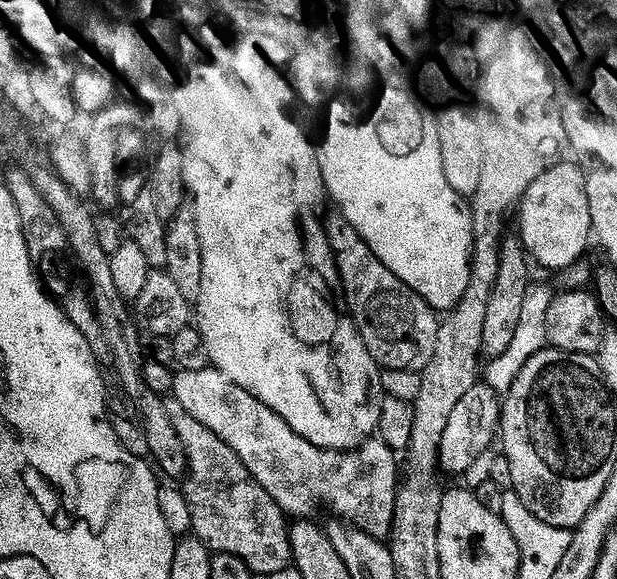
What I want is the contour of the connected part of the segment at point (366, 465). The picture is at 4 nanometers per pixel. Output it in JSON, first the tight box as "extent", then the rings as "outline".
{"extent":[172,367,400,539],"outline":[[[207,367],[200,371],[188,371],[178,369],[174,373],[174,388],[172,395],[192,415],[212,431],[248,467],[252,479],[272,495],[272,499],[282,508],[282,512],[294,519],[310,519],[313,514],[323,505],[326,509],[331,509],[335,518],[341,519],[347,525],[354,525],[360,531],[364,531],[372,537],[379,539],[389,538],[390,524],[394,518],[394,491],[398,488],[400,480],[400,465],[394,462],[395,450],[389,449],[378,440],[377,436],[371,435],[355,449],[325,449],[319,445],[314,445],[308,439],[304,439],[291,425],[284,423],[272,407],[260,403],[244,387],[228,380],[221,371],[213,367]]]}

